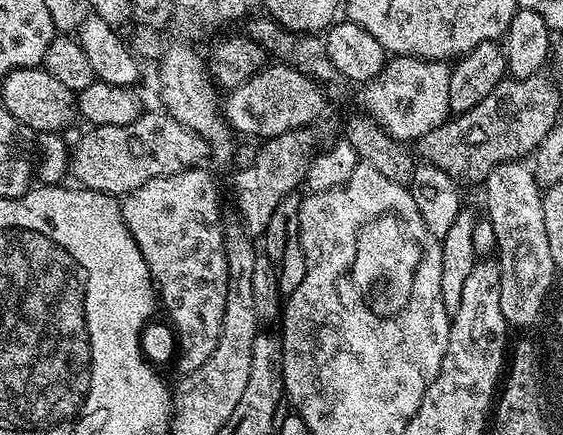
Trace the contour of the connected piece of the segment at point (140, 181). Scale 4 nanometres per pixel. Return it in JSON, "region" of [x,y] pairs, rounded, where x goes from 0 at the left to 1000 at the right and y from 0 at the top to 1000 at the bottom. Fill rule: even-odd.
{"region":[[[290,253],[279,257],[258,255],[229,287],[174,287],[158,292],[158,303],[137,326],[135,340],[124,349],[124,405],[140,430],[158,432],[162,441],[187,441],[192,451],[218,455],[227,444],[245,437],[266,409],[288,409],[311,395],[329,395],[332,386],[345,386],[364,375],[362,366],[373,359],[368,326],[352,303],[341,303],[323,280],[298,264]]]}

